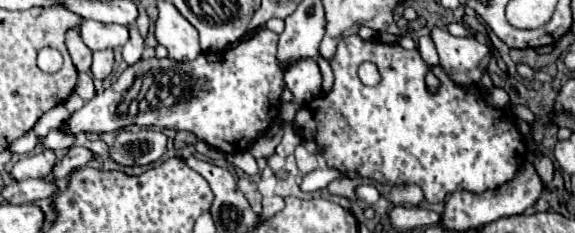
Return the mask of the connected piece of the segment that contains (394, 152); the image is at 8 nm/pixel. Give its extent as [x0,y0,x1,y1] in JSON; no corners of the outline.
[294,35,526,203]

